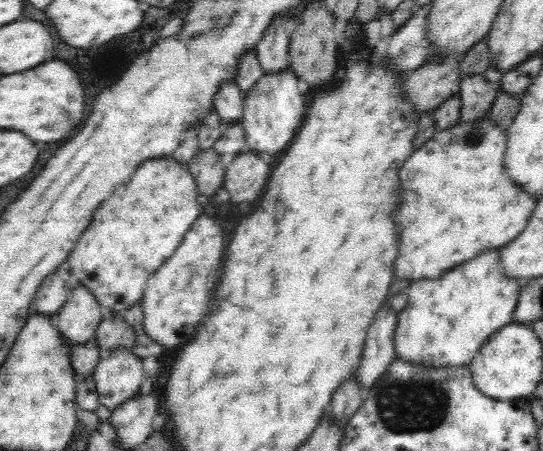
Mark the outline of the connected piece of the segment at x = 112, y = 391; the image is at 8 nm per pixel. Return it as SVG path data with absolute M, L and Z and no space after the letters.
M117 347L97 363L92 377L95 379L99 404L113 410L130 396L139 393L143 380L143 360L133 349Z

